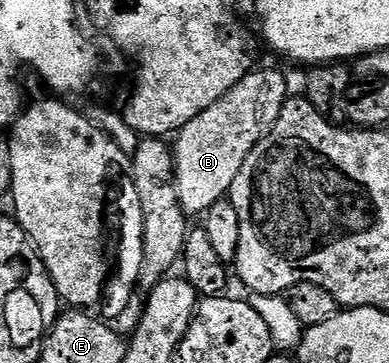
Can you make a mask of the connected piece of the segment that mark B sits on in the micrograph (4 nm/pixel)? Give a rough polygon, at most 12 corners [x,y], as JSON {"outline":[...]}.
{"outline":[[253,68],[174,137],[185,214],[231,194],[290,96]]}

